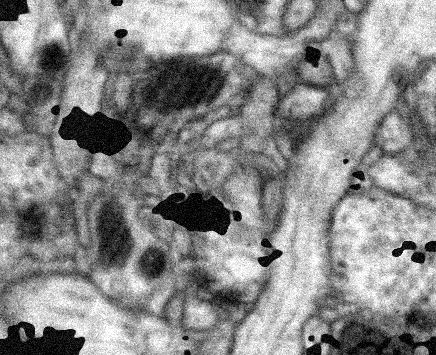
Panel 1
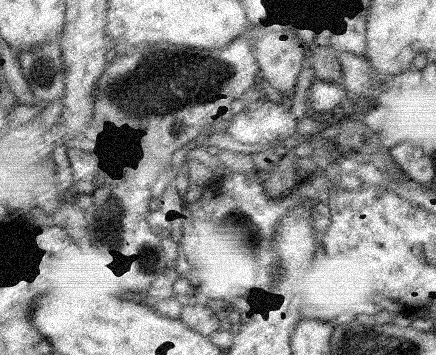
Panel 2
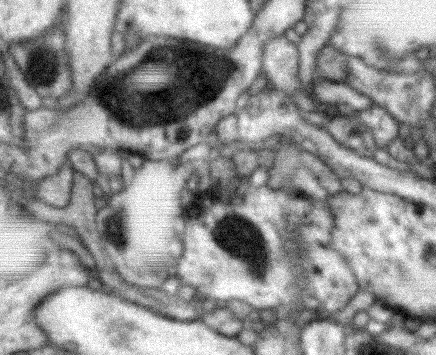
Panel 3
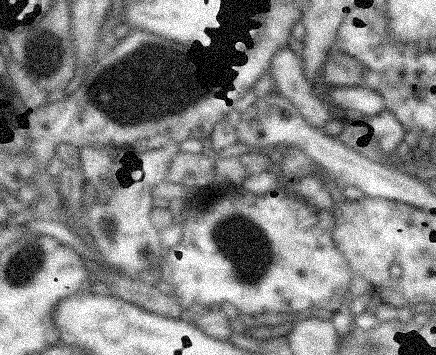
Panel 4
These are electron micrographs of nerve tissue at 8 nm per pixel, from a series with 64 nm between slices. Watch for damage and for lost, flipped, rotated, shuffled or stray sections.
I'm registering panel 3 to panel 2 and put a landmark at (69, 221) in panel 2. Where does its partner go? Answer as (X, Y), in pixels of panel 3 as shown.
(81, 222)

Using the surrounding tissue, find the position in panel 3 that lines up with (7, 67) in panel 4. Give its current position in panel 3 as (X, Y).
(7, 71)

